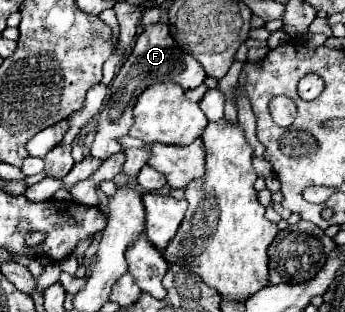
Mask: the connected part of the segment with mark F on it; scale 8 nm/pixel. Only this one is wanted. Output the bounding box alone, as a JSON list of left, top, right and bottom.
[90,22,206,160]

